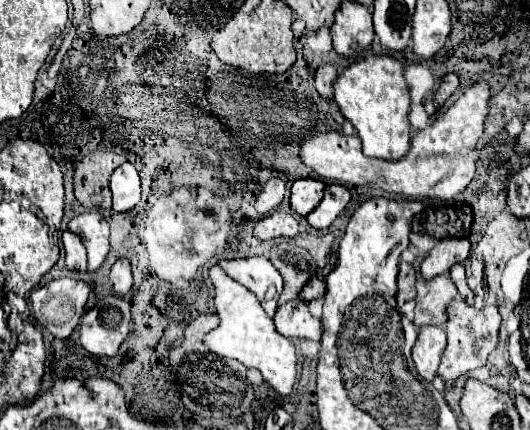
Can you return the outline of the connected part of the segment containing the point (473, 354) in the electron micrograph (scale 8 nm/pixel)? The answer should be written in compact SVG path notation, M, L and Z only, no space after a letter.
M453 299L447 307L447 323L445 323L445 331L447 331L447 347L441 355L441 365L439 365L439 375L445 379L447 389L451 389L453 381L475 369L475 367L483 367L485 359L489 355L489 351L495 349L497 345L497 333L499 333L499 325L501 325L501 315L497 311L497 307L485 307L485 309L475 309L471 305L467 305L463 299Z

